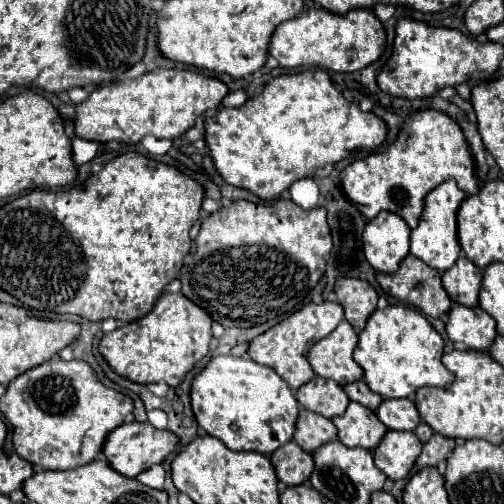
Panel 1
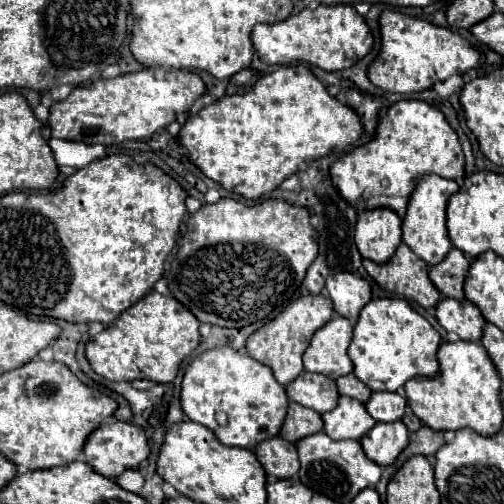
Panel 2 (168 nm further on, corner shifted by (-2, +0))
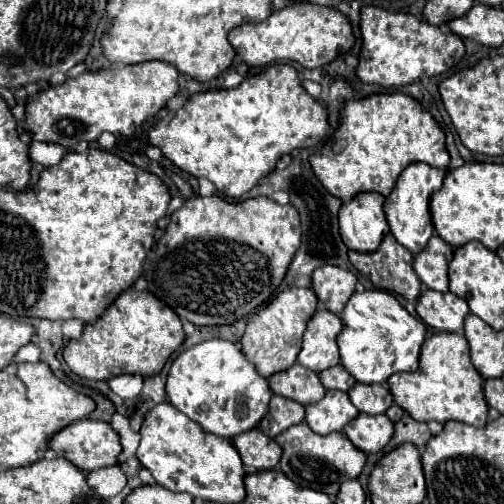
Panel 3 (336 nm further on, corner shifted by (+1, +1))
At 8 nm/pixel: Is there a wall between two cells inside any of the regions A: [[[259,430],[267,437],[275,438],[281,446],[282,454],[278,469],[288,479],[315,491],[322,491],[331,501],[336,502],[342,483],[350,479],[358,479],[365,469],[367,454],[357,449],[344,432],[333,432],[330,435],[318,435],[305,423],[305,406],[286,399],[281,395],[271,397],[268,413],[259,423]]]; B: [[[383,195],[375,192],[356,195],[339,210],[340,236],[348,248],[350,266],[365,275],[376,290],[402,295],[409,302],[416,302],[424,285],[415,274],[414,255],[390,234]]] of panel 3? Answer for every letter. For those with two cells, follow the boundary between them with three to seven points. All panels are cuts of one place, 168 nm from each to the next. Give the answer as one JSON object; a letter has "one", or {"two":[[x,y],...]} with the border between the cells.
{"A":{"two":[[304,422],[290,426],[274,437]]},"B":{"two":[[389,234],[370,252],[348,250]]}}

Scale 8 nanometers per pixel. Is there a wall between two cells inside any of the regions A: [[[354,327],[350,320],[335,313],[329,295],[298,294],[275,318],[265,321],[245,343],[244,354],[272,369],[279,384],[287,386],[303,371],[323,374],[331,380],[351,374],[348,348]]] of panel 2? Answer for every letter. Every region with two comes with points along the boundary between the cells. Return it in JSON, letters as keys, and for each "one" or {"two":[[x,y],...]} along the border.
{"A":{"two":[[335,313],[311,335],[309,343],[301,355],[304,370]]}}

